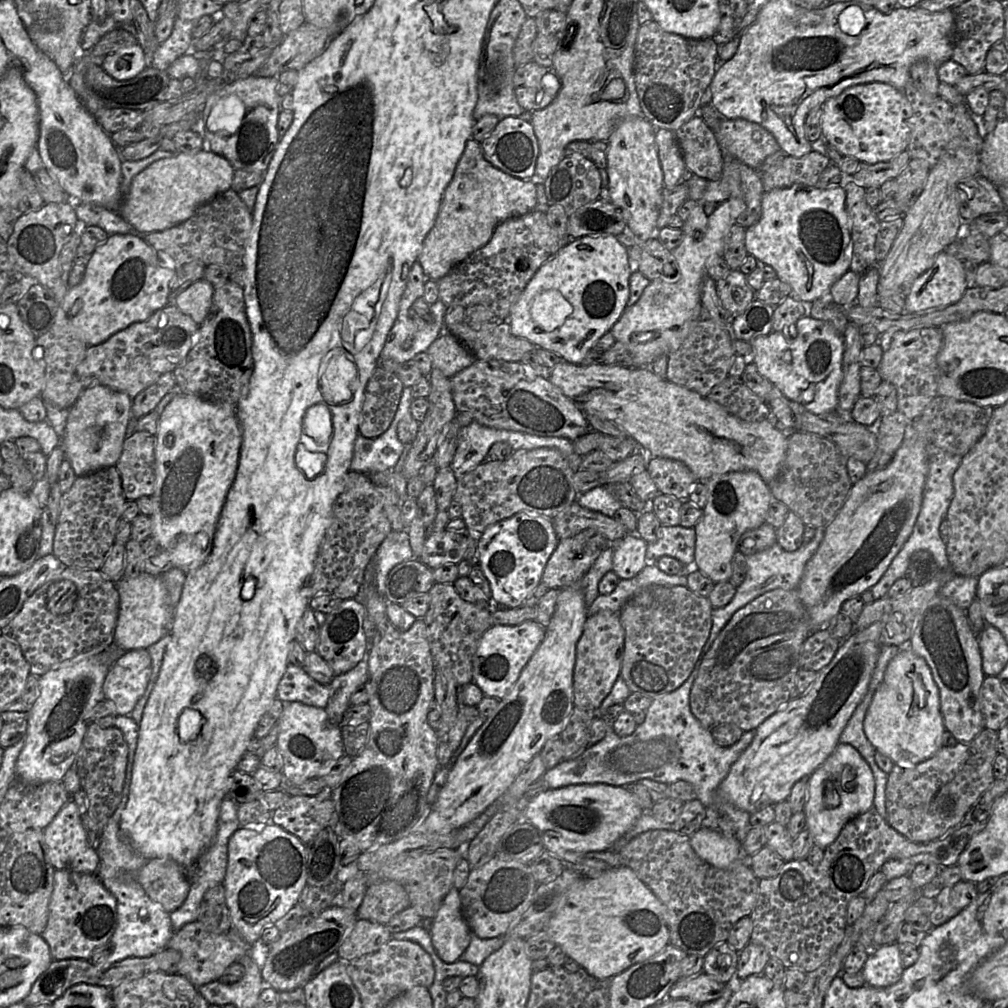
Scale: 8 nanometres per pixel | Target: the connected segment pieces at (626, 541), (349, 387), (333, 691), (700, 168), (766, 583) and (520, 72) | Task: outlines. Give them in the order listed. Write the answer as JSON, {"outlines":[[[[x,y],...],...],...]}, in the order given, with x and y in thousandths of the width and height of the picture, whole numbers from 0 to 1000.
{"outlines":[[[[631,529],[621,531],[609,543],[607,565],[615,574],[630,572],[643,560],[642,539]]],[[[341,350],[330,353],[317,374],[317,387],[321,396],[337,401],[348,396],[352,387],[353,363]]],[[[364,649],[347,666],[333,670],[326,679],[326,694],[321,702],[326,712],[338,719],[340,709],[347,700],[347,691],[361,678],[365,676]]],[[[694,114],[669,130],[679,162],[689,174],[702,180],[715,177],[718,156],[708,131]]],[[[813,524],[803,539],[796,540],[794,544],[786,548],[779,547],[772,539],[770,539],[760,546],[740,552],[742,564],[739,575],[730,583],[730,588],[723,599],[716,603],[707,604],[704,631],[696,643],[694,650],[697,650],[697,652],[700,651],[707,637],[718,621],[726,613],[728,608],[740,601],[749,593],[769,584],[791,584],[797,572],[799,563],[813,542],[817,534],[817,529],[818,525]]],[[[529,61],[512,67],[509,82],[514,103],[520,110],[525,110],[527,112],[545,104],[557,87],[557,82],[552,76],[548,66],[539,66]]]]}

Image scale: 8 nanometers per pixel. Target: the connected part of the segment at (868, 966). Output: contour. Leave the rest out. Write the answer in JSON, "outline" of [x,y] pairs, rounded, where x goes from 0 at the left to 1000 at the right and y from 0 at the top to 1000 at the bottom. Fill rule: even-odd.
{"outline":[[[891,936],[867,940],[855,961],[858,977],[879,980],[890,975],[896,966],[894,944]]]}

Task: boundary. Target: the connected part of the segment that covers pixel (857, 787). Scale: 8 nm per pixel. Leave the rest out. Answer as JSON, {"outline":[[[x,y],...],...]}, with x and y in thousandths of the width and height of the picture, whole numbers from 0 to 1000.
{"outline":[[[831,737],[825,748],[802,774],[802,794],[797,805],[808,838],[819,842],[843,813],[866,801],[867,791],[868,773],[862,758],[849,742]]]}

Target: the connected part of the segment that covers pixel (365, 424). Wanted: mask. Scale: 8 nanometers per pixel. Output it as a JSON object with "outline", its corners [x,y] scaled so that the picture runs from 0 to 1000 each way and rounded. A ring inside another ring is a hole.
{"outline":[[[374,363],[361,390],[356,430],[362,435],[373,435],[388,421],[394,408],[400,382],[392,370]]]}

